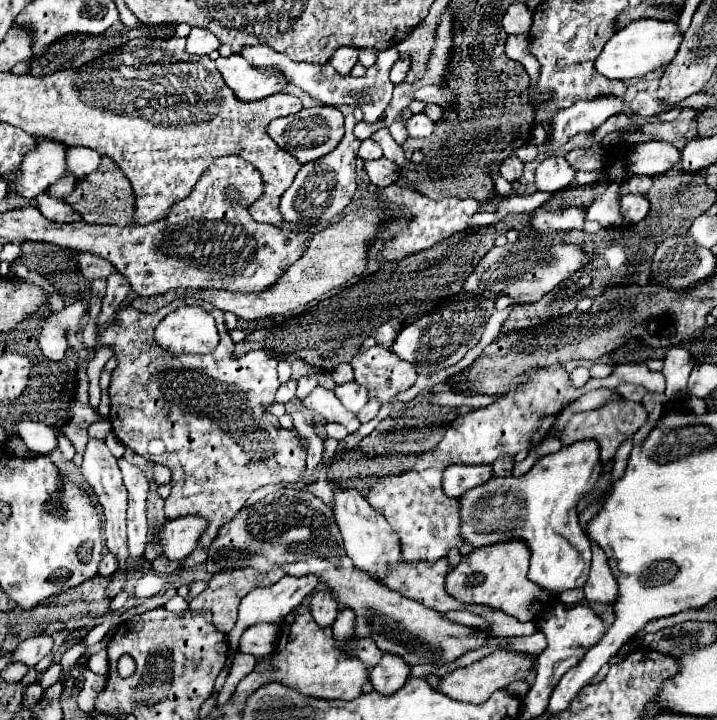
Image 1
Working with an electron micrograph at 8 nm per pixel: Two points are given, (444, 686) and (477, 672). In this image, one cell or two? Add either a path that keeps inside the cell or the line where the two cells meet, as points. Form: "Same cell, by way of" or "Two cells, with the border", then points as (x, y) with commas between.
Same cell, by way of (458, 687)

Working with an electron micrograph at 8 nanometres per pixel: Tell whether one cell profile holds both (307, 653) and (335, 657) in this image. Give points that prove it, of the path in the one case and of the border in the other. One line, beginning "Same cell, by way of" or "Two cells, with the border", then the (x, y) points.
Same cell, by way of (321, 660)

